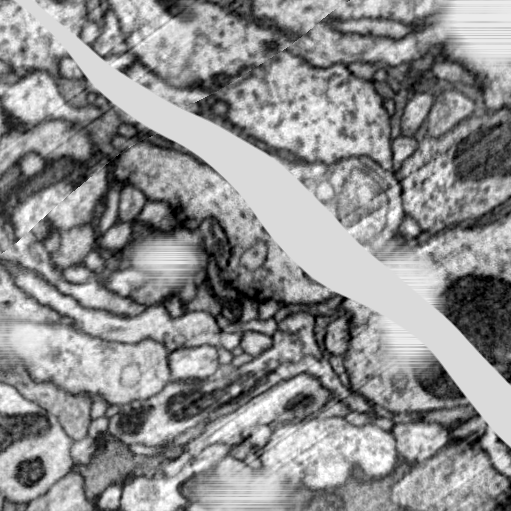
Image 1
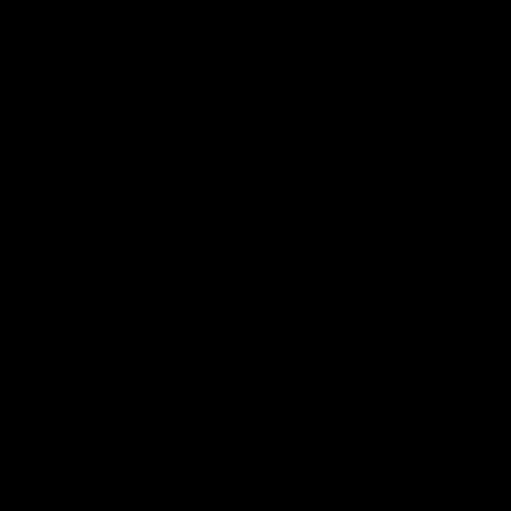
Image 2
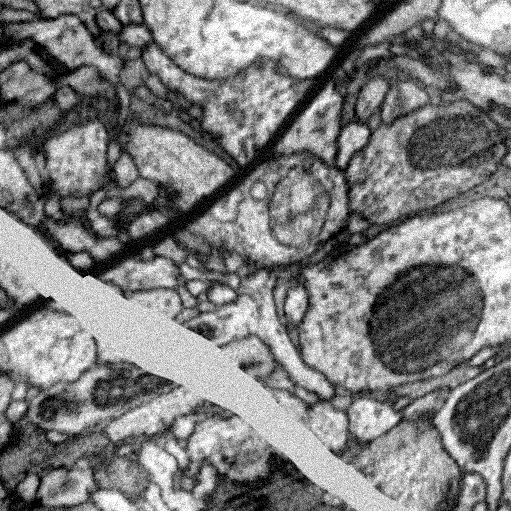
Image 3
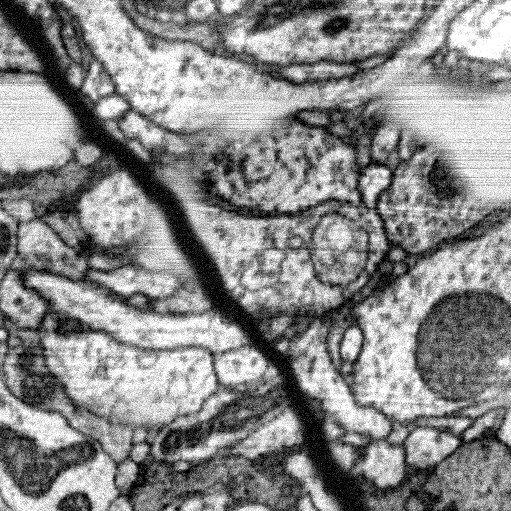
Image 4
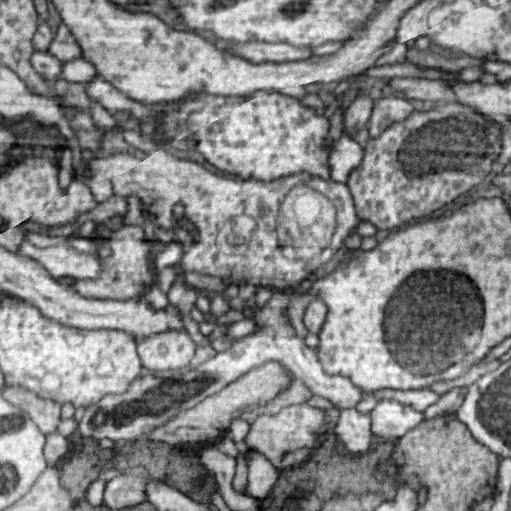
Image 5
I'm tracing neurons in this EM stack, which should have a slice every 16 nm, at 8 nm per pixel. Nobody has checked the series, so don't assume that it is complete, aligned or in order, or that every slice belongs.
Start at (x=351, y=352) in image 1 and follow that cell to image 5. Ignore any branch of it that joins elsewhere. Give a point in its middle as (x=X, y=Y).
(x=389, y=323)

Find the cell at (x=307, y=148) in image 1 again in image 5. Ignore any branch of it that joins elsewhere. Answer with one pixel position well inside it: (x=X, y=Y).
(x=255, y=134)

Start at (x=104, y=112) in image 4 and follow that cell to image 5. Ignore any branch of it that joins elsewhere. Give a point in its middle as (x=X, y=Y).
(x=83, y=72)

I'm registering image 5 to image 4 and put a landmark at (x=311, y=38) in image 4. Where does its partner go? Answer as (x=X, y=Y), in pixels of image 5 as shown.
(x=271, y=18)

